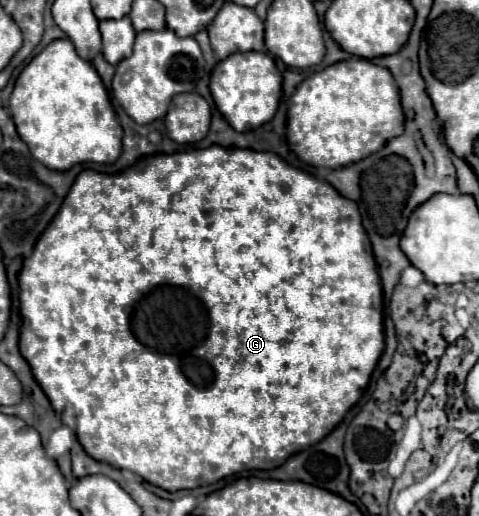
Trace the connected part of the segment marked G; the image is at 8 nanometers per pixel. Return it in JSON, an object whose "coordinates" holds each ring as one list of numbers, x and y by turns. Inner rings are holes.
{"coordinates":[[210,146,202,152,200,150,188,150,188,152,174,152,174,154,144,156,134,166,130,166,130,168,118,172,118,174,102,174,102,172,94,172,94,170,80,172,78,178,74,180,68,196,64,198,58,214,54,216,50,226,44,230,42,238,36,242,32,256,28,256,24,260,22,270,18,274,18,286,20,286,20,316,22,316,18,348,20,348,20,354,26,358,26,362,30,364,30,368,34,372,34,378,38,380,38,384,42,386,46,396,50,398,50,404,54,406,60,420,76,432,78,442,82,444,82,448,94,460,108,462,108,464,112,464,116,468,122,468,122,470,130,470,130,472,138,474,140,478,144,478,146,482,150,482,154,486,160,486,168,492,176,492,176,490,182,490,182,488,196,488,200,484,200,480,214,482,218,478,226,478,226,476,238,474,242,470,274,470,274,468,282,466,282,462,286,460,286,458,282,458,284,454,288,456,288,454,298,452,306,446,312,446,314,442,320,442,344,418,344,414,360,400,364,388,370,382,370,374,372,374,372,370,374,370,374,366,376,366,376,362,378,362,378,358,384,350,380,276,376,272,374,256,368,252,368,236,362,228,362,218,360,218,358,206,352,200,346,200,344,196,340,196,334,190,334,186,330,186,328,182,316,180,314,176,282,162,272,152,252,152,252,150,240,150,240,148,232,150,232,148],[188,182,194,182,192,186,204,186,204,190,202,188,190,188,192,192,184,194,184,188,188,186]]}

